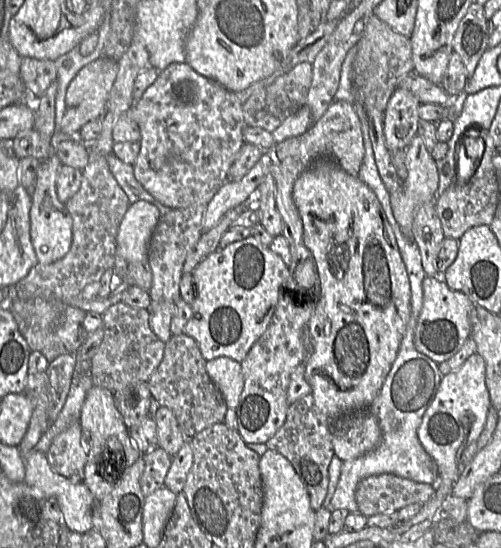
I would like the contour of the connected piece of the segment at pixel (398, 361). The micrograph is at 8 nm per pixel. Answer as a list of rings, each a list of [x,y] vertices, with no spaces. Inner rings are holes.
[[[357,44],[353,46],[345,56],[341,66],[338,89],[334,95],[334,100],[346,101],[354,106],[355,112],[360,120],[361,132],[364,143],[365,154],[358,174],[359,179],[364,182],[376,195],[379,200],[387,221],[394,234],[399,253],[405,265],[409,286],[410,286],[410,316],[402,337],[400,347],[389,373],[383,385],[368,407],[369,411],[377,418],[382,440],[372,451],[358,458],[342,461],[342,469],[336,491],[330,502],[330,510],[342,510],[348,513],[357,513],[358,505],[355,499],[355,491],[358,483],[369,476],[379,474],[393,474],[402,478],[412,480],[417,483],[425,483],[434,486],[438,482],[437,467],[432,458],[423,449],[418,440],[417,430],[421,424],[423,415],[435,398],[439,388],[442,375],[438,364],[426,355],[418,352],[414,347],[414,330],[417,319],[422,308],[423,289],[422,282],[426,273],[421,264],[421,257],[417,245],[401,232],[399,225],[394,219],[390,194],[383,184],[375,163],[372,144],[369,137],[368,122],[362,104],[354,96],[352,85],[352,65],[357,54]]]

